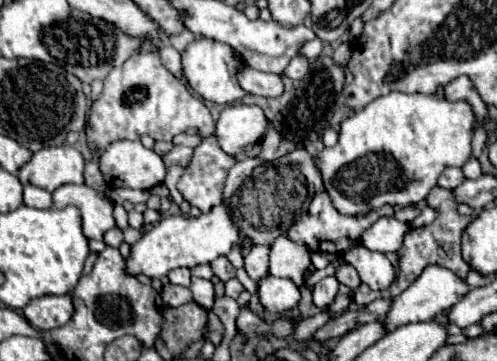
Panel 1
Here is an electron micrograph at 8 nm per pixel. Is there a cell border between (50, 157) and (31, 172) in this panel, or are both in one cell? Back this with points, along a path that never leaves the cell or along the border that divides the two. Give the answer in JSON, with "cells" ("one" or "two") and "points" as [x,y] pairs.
{"cells":"one","points":[[41,163]]}

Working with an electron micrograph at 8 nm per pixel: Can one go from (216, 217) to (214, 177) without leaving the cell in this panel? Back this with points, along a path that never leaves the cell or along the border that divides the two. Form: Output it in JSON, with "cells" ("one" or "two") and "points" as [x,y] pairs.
{"cells":"two","points":[[201,212],[208,212],[209,208],[221,203],[226,177],[229,170],[237,162]]}

